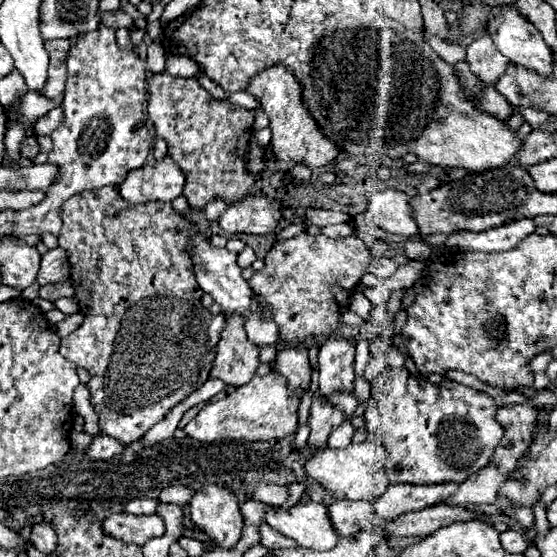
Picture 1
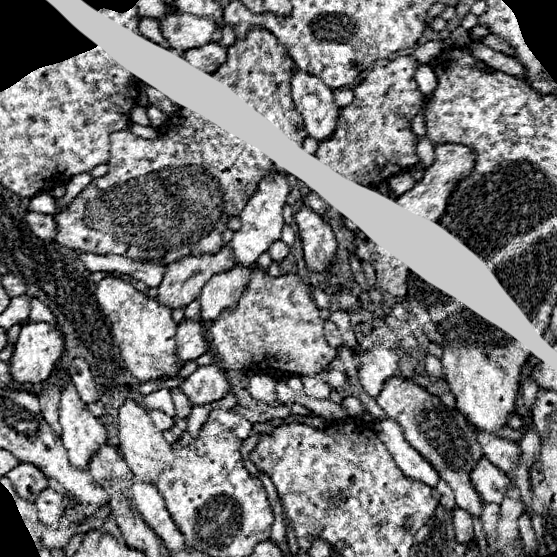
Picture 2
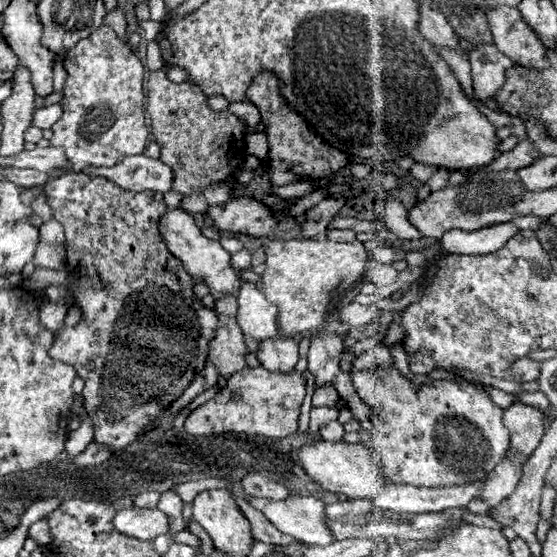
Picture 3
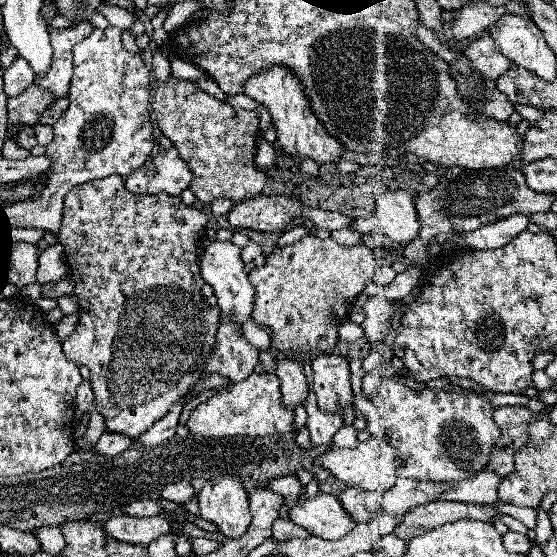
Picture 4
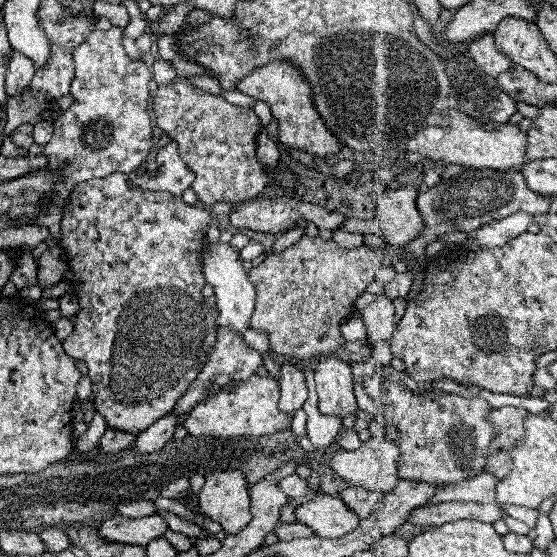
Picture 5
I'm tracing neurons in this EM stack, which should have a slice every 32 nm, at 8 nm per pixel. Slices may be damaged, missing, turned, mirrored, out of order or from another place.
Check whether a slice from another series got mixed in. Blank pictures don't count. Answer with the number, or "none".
none

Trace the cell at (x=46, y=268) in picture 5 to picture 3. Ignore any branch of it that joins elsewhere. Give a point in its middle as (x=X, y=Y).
(x=51, y=250)

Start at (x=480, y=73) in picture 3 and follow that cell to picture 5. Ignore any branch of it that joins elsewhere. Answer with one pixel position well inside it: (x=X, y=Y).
(x=484, y=50)

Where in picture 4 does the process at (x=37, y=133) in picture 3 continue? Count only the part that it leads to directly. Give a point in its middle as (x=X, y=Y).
(x=25, y=139)

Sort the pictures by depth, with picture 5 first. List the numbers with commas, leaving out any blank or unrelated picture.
5, 4, 1, 2, 3

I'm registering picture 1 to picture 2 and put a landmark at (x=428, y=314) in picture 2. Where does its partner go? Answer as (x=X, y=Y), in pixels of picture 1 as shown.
(x=371, y=144)

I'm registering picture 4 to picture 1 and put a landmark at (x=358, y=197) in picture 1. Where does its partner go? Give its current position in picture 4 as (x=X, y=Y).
(x=365, y=200)

